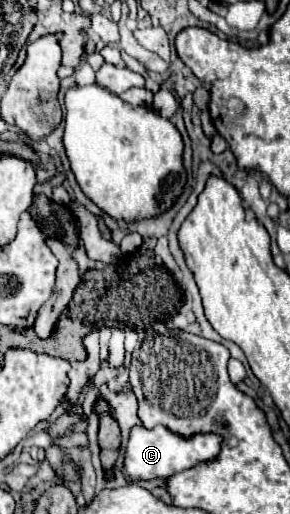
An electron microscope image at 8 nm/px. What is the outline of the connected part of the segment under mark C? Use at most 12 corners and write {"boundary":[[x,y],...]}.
{"boundary":[[130,429],[128,481],[170,479],[218,457],[218,433]]}

